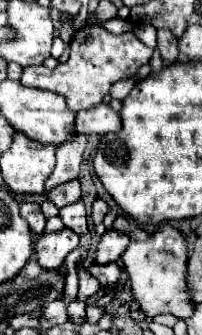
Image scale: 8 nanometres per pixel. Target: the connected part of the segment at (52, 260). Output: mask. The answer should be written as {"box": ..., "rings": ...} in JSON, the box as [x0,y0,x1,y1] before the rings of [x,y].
{"box":[34,229,78,269],"rings":[[[62,229],[56,233],[44,233],[36,237],[34,249],[36,259],[44,269],[58,269],[66,255],[78,247],[78,235],[70,229]]]}

